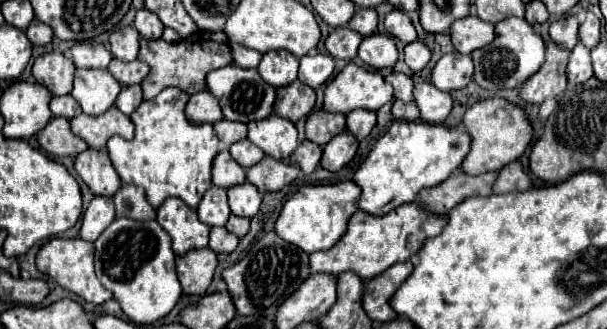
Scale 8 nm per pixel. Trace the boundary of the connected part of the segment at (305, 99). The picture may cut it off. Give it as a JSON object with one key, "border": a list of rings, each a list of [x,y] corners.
{"border":[[[294,81],[286,87],[276,89],[274,113],[284,117],[284,119],[290,119],[292,123],[296,123],[298,119],[306,117],[312,111],[314,101],[316,101],[314,89],[300,83],[300,81]]]}

